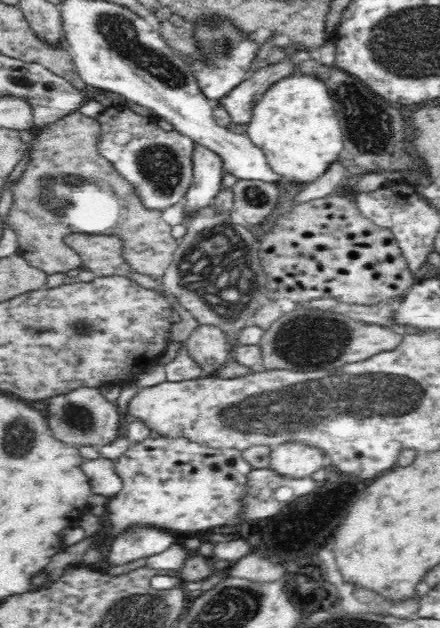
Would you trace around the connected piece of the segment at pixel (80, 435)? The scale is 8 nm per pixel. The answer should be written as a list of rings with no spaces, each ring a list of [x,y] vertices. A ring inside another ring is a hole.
[[[80,386],[67,394],[51,397],[48,401],[48,409],[44,409],[48,416],[48,425],[52,425],[51,433],[59,441],[68,441],[76,448],[108,445],[116,441],[121,434],[127,437],[127,430],[122,430],[122,421],[114,403],[106,400],[98,388]]]

